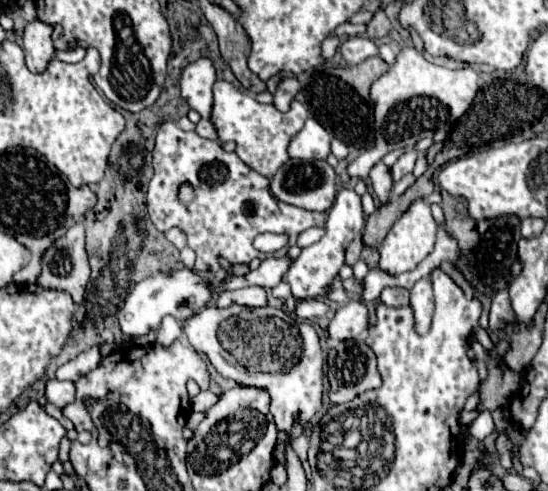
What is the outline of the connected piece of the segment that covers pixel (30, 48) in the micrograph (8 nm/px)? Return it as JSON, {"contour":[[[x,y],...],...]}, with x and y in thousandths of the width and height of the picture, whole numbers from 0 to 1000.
{"contour":[[[71,39],[57,43],[42,59],[42,104],[46,104],[46,128],[49,141],[68,149],[86,136],[86,128],[97,120],[97,84],[93,84],[97,55],[86,47],[75,47]]]}

